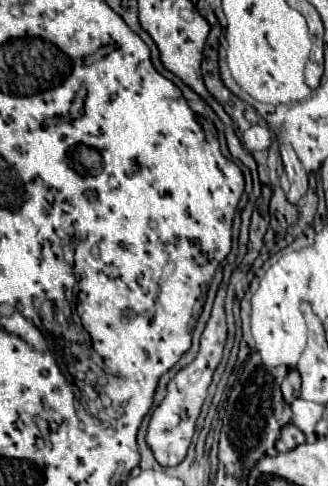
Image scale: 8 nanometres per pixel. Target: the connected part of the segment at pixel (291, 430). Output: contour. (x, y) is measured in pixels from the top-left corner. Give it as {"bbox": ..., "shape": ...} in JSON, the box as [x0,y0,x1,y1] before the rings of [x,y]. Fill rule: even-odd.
{"bbox":[282,423,306,449],"shape":[[[288,423],[288,425],[284,425],[282,427],[282,441],[286,443],[286,447],[288,449],[294,449],[296,445],[300,445],[300,443],[304,443],[306,441],[306,437],[304,437],[304,433],[294,425],[294,423]]]}

